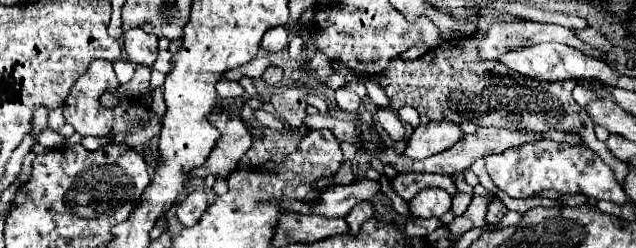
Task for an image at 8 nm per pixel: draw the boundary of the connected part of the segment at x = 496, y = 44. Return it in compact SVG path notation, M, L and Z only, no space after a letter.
M528 19L490 21L488 33L482 37L482 45L478 47L478 51L480 51L480 57L484 57L484 59L496 59L498 55L502 55L506 51L520 49L524 45L524 41L532 41L534 45L544 43L544 41L558 41L558 43L576 47L596 59L608 61L606 53L602 53L602 51L590 47L588 43L580 41L578 37L574 37L574 33L570 29L552 25L552 23L536 23L536 21L528 21Z

